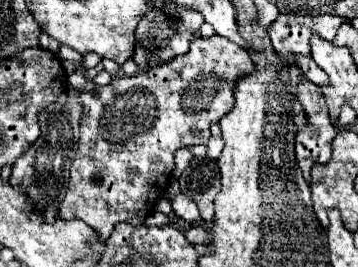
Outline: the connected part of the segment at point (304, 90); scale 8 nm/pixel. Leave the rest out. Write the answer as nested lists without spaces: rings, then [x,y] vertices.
[[[305,79],[299,83],[299,101],[305,105],[303,109],[309,115],[309,125],[295,137],[295,155],[305,181],[311,183],[311,169],[317,161],[325,161],[319,155],[331,155],[331,141],[337,131],[329,123],[325,99],[315,83]]]

